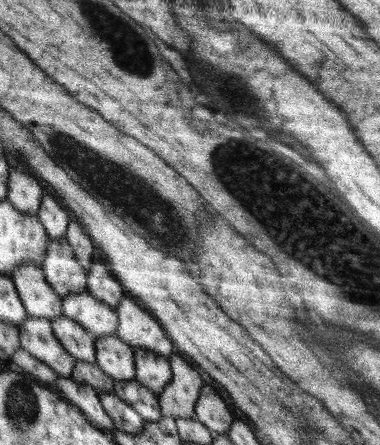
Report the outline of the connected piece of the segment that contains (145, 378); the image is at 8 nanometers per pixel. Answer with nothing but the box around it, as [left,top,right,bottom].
[133,348,172,397]

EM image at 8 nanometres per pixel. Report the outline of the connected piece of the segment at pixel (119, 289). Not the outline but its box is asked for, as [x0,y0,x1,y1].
[87,252,124,310]

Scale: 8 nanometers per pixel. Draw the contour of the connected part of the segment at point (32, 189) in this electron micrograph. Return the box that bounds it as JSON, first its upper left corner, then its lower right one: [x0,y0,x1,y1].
[8,168,43,216]

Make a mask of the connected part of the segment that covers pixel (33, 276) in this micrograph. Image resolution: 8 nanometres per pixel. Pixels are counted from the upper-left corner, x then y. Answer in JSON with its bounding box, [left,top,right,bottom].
[10,260,63,321]

